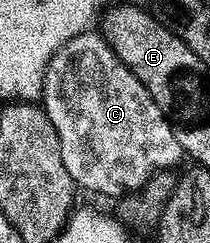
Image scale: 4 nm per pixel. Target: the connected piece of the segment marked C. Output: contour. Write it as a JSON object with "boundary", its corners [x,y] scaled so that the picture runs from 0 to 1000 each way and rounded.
{"boundary":[[[410,132],[357,160],[329,165],[233,247],[224,292],[210,305],[195,444],[224,465],[224,490],[238,494],[271,543],[271,576],[290,593],[290,675],[310,675],[310,691],[343,741],[357,745],[362,770],[381,786],[438,782],[452,798],[514,798],[529,823],[562,823],[595,798],[629,798],[633,786],[662,782],[710,741],[710,724],[729,724],[752,700],[805,700],[848,687],[852,650],[867,654],[881,630],[862,593],[848,588],[838,523],[824,514],[814,486],[733,420],[729,395],[695,374],[690,346],[543,222],[538,198],[510,177],[486,136],[443,136]]]}

